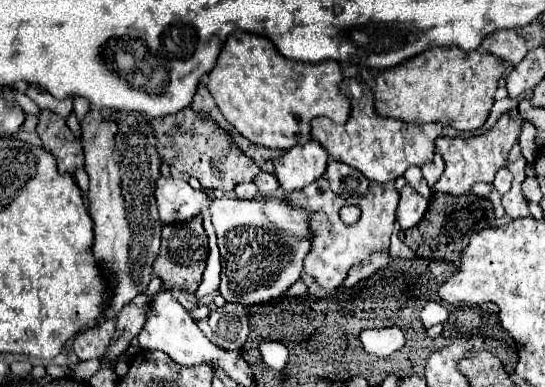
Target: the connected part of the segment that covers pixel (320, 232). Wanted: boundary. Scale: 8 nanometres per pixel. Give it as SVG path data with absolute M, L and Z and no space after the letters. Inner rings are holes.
M320 178L302 190L294 190L288 196L288 202L294 202L294 206L306 206L306 210L310 210L310 218L314 218L314 222L310 222L310 230L314 230L314 250L310 250L306 256L304 274L312 276L320 286L328 290L338 288L354 264L366 260L374 252L388 250L390 246L390 234L394 230L398 208L398 192L394 188L372 182L362 196L342 198L330 190L326 178ZM344 204L358 204L362 216L356 224L344 224L340 220L340 208Z

